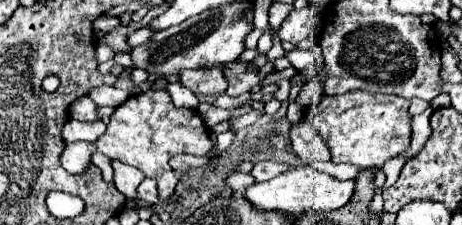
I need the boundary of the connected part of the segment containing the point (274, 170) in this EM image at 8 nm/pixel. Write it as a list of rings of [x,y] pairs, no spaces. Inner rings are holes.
[[[263,160],[263,162],[255,162],[253,166],[253,176],[257,182],[265,182],[265,180],[271,180],[273,176],[279,176],[283,172],[291,170],[289,164],[279,164],[279,162],[273,162],[273,160]]]

